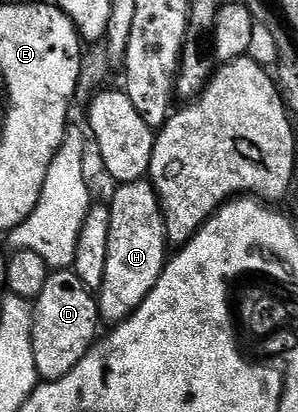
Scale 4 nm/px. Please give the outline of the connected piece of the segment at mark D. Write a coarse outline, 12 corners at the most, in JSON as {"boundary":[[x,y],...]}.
{"boundary":[[69,268],[33,302],[28,348],[43,382],[99,336],[98,303]]}

